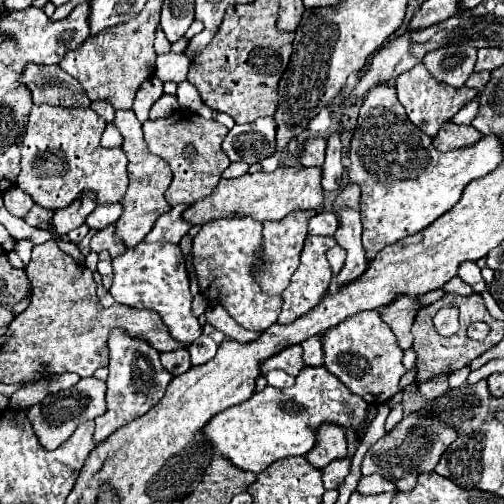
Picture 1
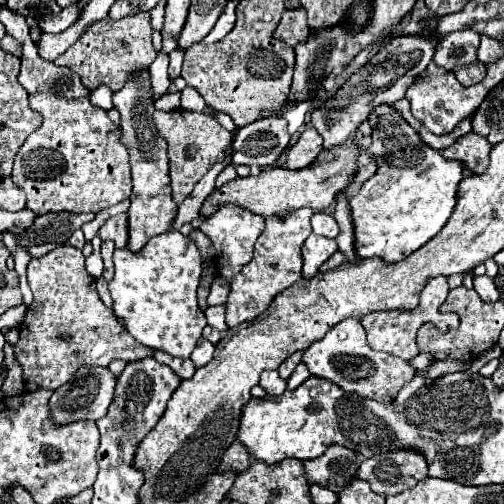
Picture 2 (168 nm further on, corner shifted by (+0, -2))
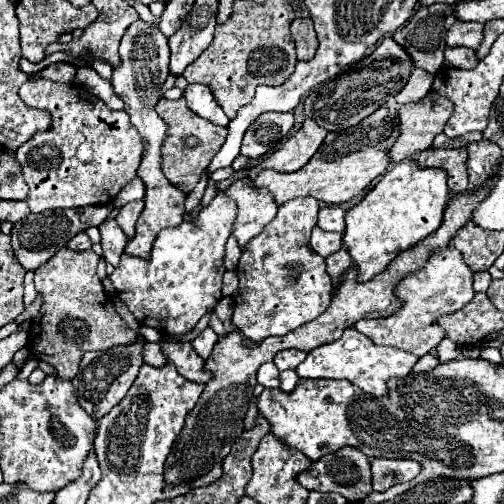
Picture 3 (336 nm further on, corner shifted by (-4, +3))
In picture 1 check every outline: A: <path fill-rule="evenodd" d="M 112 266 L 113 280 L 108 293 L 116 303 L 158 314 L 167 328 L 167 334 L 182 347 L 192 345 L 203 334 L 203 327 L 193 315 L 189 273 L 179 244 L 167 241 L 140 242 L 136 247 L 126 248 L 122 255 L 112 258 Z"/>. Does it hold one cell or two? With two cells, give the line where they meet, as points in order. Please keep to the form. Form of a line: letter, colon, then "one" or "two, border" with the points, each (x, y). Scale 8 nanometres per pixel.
A: one

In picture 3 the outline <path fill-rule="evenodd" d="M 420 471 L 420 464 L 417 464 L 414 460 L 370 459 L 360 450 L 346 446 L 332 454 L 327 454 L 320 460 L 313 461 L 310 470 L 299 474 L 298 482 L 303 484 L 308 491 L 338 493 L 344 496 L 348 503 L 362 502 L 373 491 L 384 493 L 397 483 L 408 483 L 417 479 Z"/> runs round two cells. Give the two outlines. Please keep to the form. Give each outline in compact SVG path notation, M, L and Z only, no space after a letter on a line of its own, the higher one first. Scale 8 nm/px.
M346 446L340 450L327 454L320 460L313 461L310 470L298 476L298 482L308 491L319 493L338 493L349 502L362 502L373 492L371 477L371 459L360 450Z
M371 459L371 477L373 491L384 493L397 483L408 483L417 479L420 464L405 459Z

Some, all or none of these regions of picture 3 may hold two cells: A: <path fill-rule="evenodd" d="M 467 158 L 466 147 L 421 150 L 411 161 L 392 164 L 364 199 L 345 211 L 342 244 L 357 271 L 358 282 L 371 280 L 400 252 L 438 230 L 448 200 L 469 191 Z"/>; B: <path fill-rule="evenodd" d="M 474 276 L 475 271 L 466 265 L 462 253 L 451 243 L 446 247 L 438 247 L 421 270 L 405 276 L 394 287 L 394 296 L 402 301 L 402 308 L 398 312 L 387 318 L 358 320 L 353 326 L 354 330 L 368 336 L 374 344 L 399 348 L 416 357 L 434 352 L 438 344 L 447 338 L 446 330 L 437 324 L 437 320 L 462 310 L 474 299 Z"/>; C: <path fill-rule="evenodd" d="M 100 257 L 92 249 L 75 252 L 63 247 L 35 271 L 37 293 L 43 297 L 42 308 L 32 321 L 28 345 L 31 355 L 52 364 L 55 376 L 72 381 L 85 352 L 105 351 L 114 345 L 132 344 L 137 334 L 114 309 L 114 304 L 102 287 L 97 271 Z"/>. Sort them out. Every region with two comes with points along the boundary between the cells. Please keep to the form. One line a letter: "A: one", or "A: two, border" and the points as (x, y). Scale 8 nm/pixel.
A: two, border (412, 160), (420, 168), (441, 168), (446, 174), (446, 184), (450, 197)
B: one
C: one

